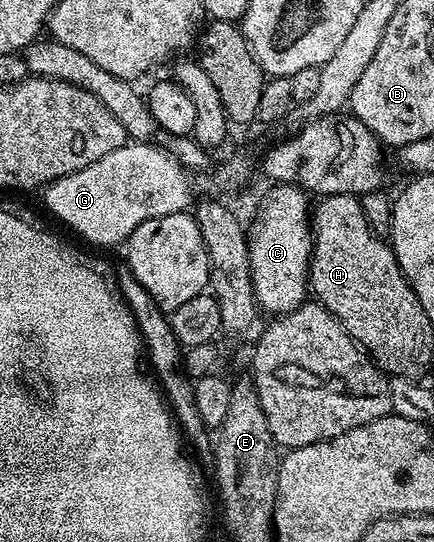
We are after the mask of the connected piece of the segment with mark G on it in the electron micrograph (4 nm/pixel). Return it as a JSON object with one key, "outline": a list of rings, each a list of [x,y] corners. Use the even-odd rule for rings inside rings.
{"outline":[[[129,141],[114,149],[114,153],[98,157],[94,165],[86,165],[78,173],[49,183],[42,195],[49,213],[61,219],[70,230],[77,231],[86,242],[112,247],[127,241],[142,221],[188,211],[194,203],[191,177],[187,167],[155,143]]]}

